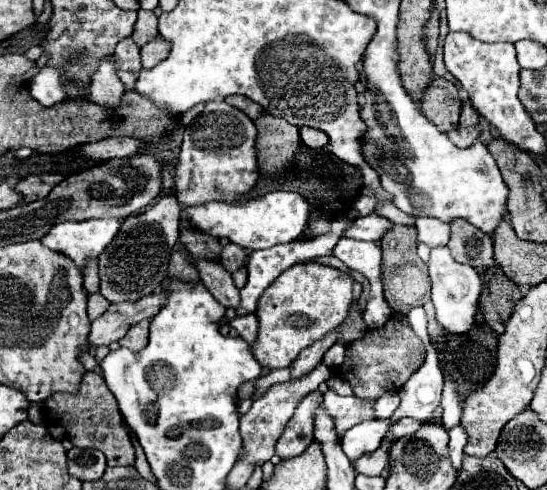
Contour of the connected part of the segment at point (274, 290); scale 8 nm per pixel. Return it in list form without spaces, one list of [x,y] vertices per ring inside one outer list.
[[[325,264],[293,266],[269,286],[257,300],[255,316],[259,318],[259,336],[251,348],[257,362],[265,368],[285,368],[299,356],[299,352],[329,330],[333,330],[347,316],[347,308],[355,302],[353,278],[337,268]]]

